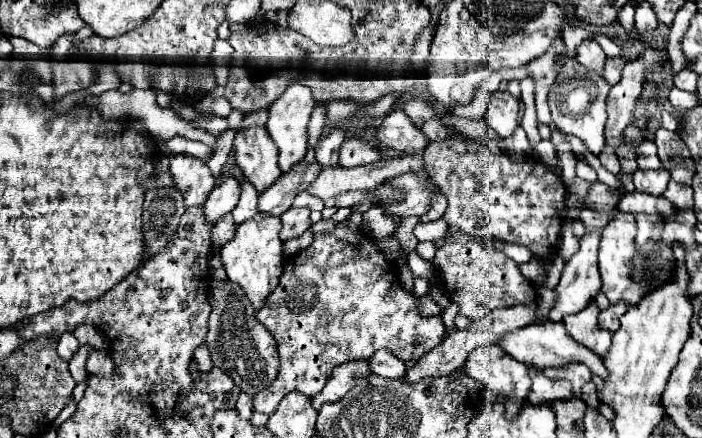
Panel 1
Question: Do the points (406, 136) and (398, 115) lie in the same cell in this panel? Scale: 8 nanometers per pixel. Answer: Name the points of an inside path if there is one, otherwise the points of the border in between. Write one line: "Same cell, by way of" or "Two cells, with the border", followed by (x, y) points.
Same cell, by way of (407, 132)

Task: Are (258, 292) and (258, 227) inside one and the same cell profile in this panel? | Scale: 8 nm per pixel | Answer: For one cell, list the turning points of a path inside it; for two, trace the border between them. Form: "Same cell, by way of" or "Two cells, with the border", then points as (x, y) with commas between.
Same cell, by way of (245, 260)

